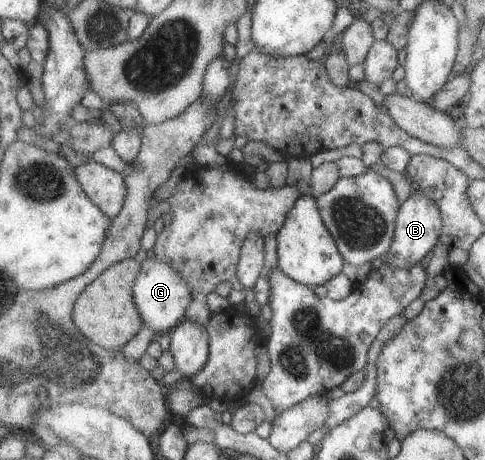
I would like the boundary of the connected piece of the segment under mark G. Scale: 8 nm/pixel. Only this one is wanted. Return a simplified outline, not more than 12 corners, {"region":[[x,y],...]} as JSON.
{"region":[[152,255],[134,286],[144,326],[159,336],[194,297],[182,273]]}

